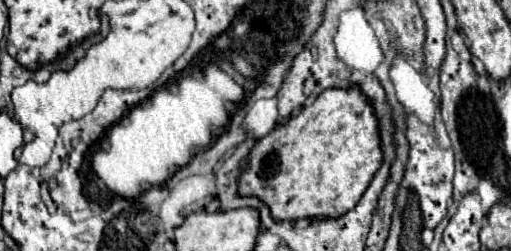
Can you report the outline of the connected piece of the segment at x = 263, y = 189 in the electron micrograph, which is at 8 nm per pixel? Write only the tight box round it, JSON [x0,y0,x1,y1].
[238,84,382,220]

